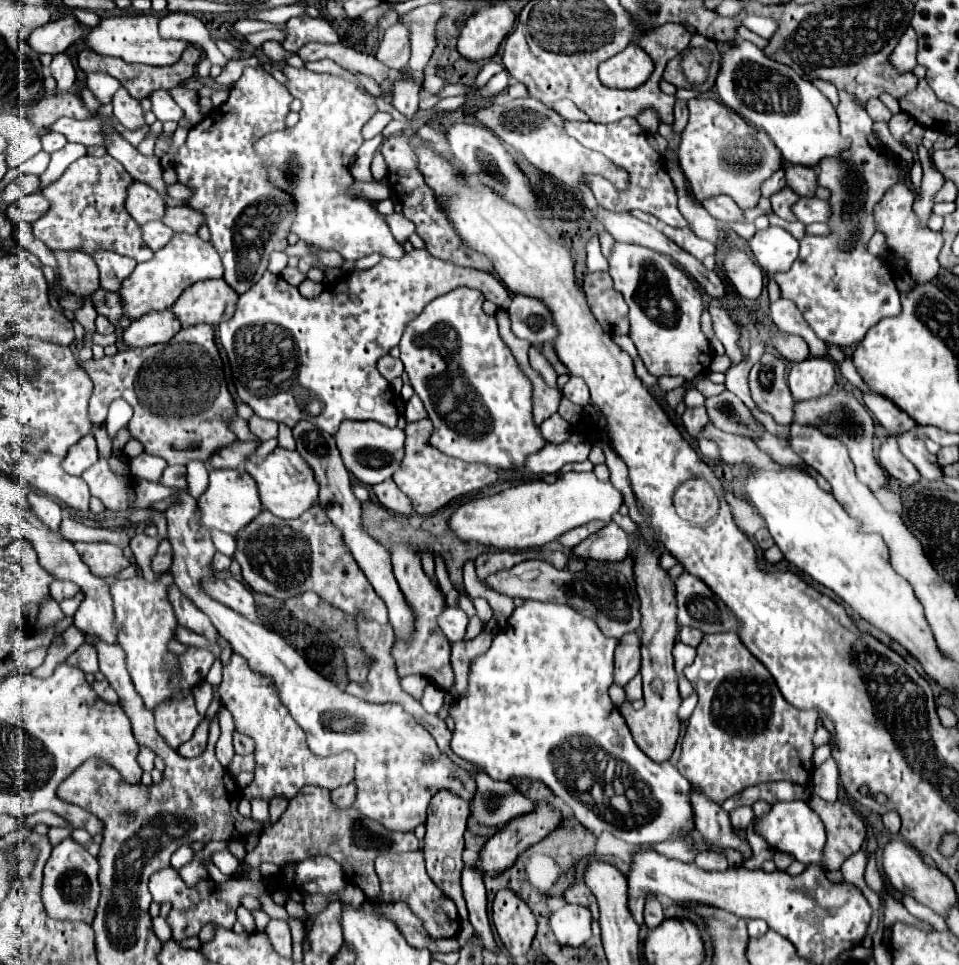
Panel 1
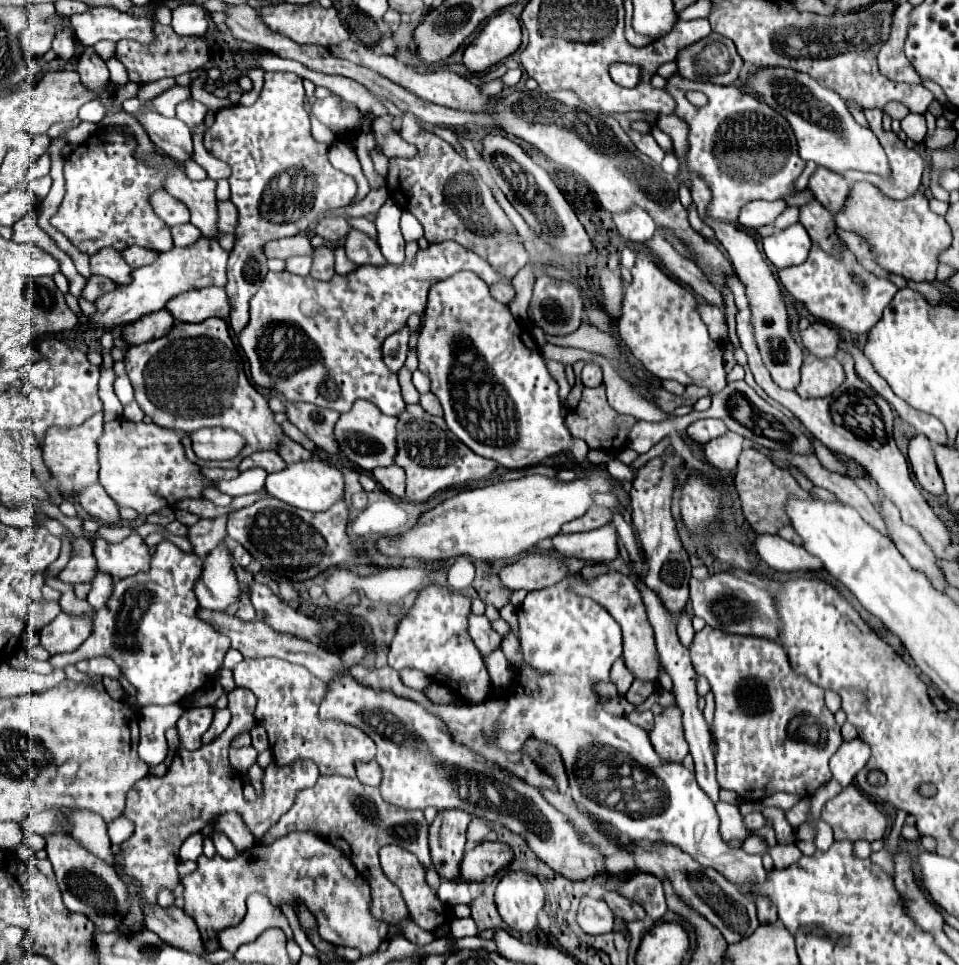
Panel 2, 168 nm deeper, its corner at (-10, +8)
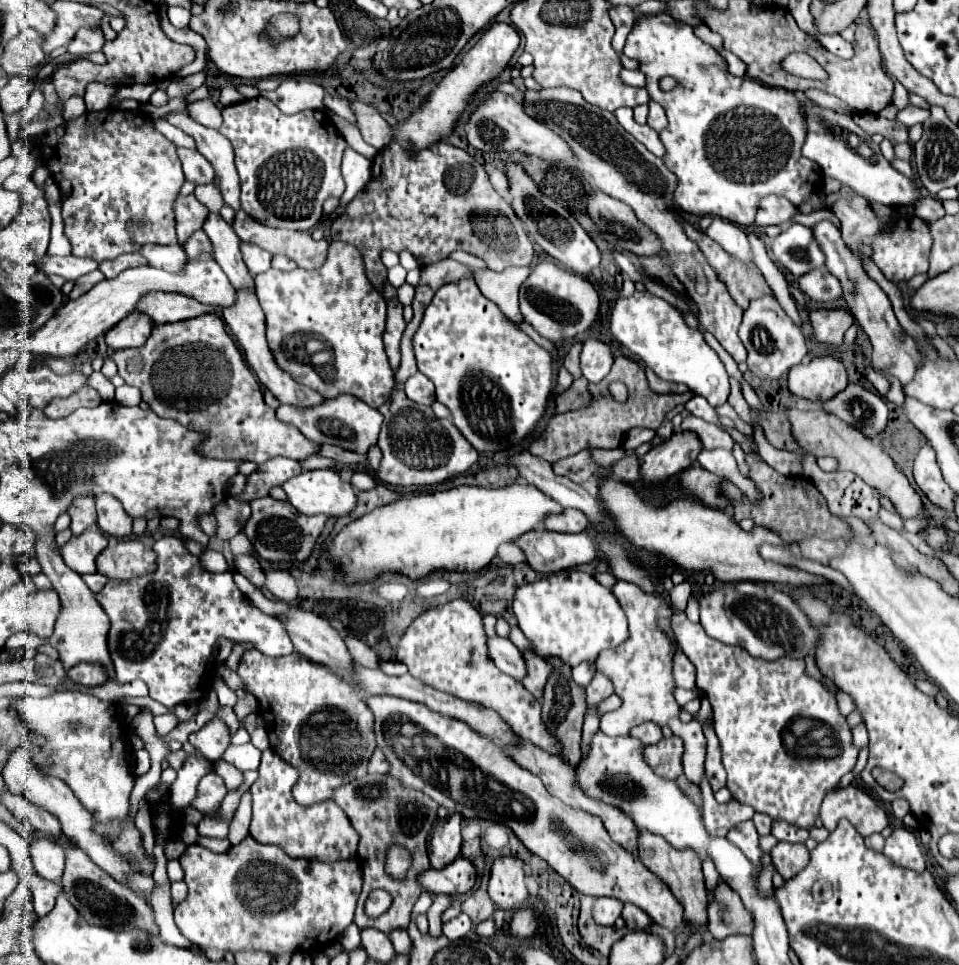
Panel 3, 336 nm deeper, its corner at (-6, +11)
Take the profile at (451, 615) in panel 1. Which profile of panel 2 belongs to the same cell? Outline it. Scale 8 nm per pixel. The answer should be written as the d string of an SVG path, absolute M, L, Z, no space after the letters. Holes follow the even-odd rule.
M469 616L469 634L475 642L475 646L479 646L481 654L491 654L493 650L501 648L501 636L491 628L491 622L487 620L487 616Z

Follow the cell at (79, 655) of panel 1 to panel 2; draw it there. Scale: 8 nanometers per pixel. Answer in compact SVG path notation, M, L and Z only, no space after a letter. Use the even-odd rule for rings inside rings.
M105 656L91 658L91 660L85 660L85 662L77 662L75 666L77 666L79 672L91 674L91 676L101 676L101 678L105 678L105 676L107 678L119 678L121 676L115 662L111 658L105 658Z

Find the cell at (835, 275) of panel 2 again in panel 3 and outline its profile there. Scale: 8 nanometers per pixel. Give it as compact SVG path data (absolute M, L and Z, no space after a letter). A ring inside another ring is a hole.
M827 267L813 269L801 275L795 283L805 295L809 295L817 303L835 303L843 295L839 279L835 279L835 275L827 271Z

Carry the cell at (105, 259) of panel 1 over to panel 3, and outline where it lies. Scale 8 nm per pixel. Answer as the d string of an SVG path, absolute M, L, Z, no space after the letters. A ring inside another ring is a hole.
M141 245L139 253L149 261L151 267L159 267L165 271L179 271L183 263L187 263L187 255L179 245Z

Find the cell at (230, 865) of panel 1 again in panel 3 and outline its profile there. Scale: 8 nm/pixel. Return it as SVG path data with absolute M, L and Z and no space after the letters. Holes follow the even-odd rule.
M203 817L201 823L197 825L197 831L201 837L215 837L215 839L225 839L227 837L227 823Z

